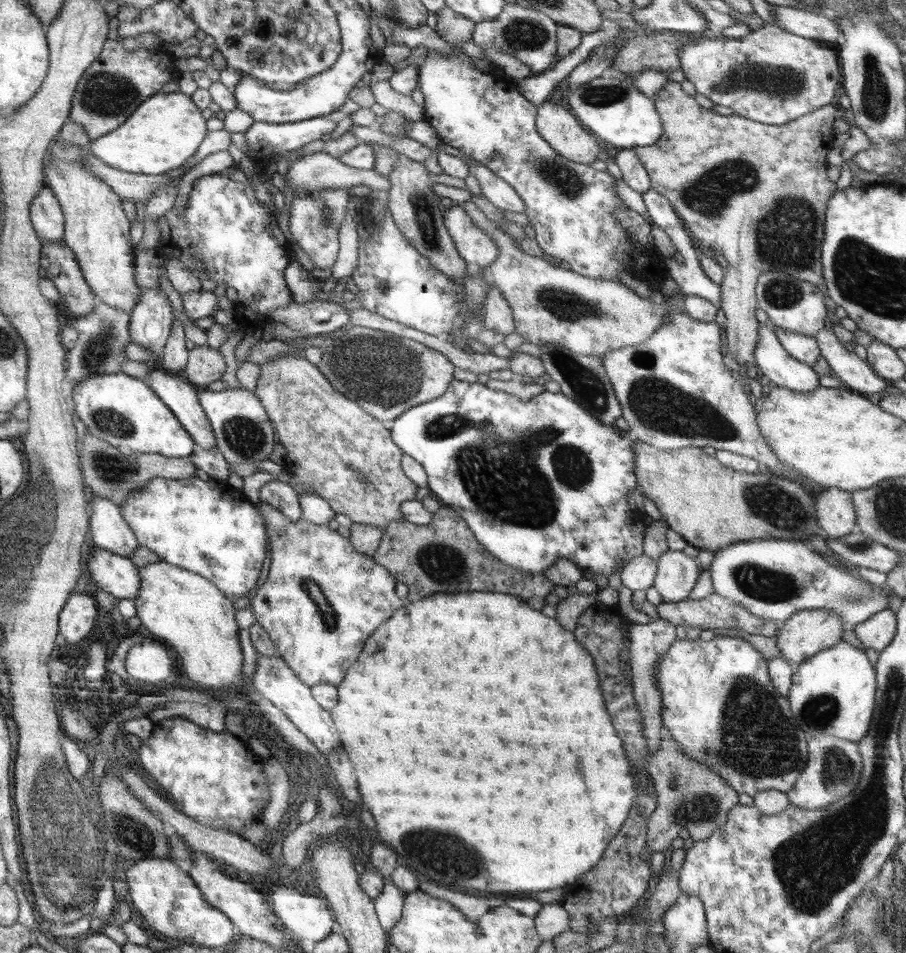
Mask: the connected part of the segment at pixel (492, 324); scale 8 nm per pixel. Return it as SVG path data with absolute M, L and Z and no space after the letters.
M488 284L488 295L482 301L484 328L498 329L501 334L509 335L515 331L515 318L512 308L504 298L502 291Z

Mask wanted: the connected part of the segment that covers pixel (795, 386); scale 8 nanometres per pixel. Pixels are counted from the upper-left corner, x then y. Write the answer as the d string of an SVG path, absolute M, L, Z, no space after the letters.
M766 325L760 326L754 364L760 368L760 372L768 380L771 380L772 385L791 389L792 392L804 392L804 394L820 388L820 376L812 369L813 365L808 365L789 356L788 352L785 352L785 349L778 341L773 328Z

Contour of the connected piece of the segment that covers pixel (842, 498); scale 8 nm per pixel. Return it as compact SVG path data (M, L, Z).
M830 488L816 496L816 512L820 512L820 528L824 528L826 539L844 538L858 529L850 492Z

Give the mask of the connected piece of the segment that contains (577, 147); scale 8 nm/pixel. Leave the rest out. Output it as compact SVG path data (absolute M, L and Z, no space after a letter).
M544 101L538 106L538 129L540 136L566 160L587 165L598 160L602 144L563 105Z

